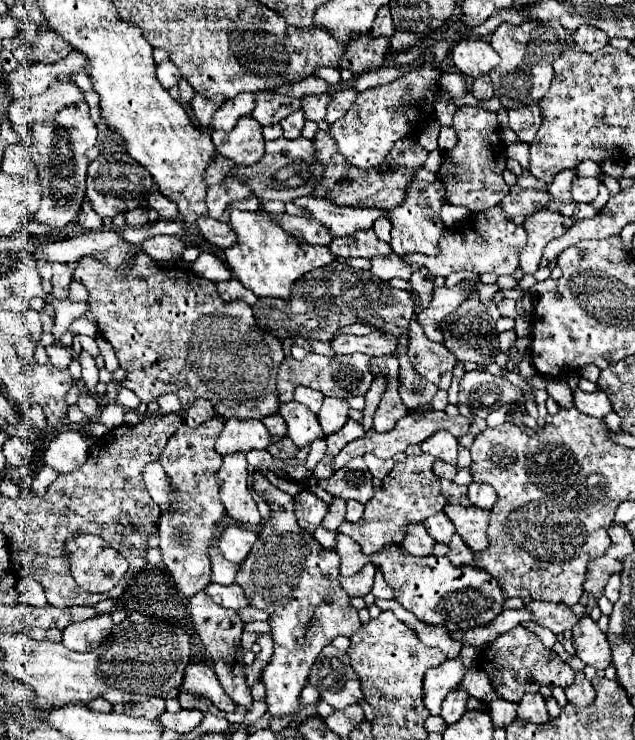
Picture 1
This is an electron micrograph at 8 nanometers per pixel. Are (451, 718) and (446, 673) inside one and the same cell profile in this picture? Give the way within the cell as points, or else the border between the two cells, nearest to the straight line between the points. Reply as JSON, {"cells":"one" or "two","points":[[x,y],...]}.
{"cells":"two","points":[[439,716],[439,714],[441,713],[441,704],[443,703],[445,696],[447,696],[449,692],[454,691],[456,687],[460,687]]}

